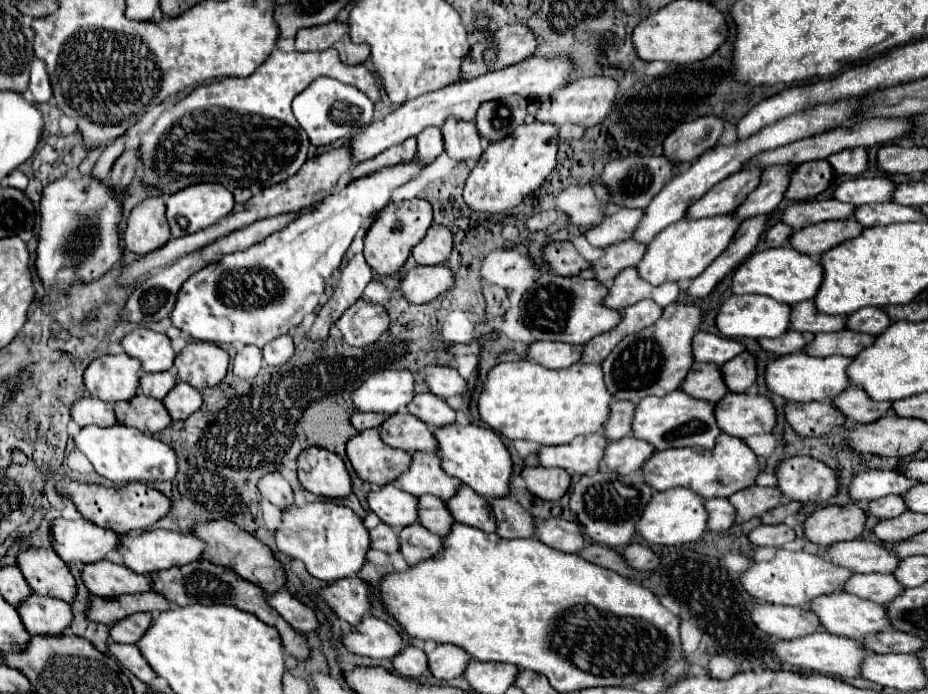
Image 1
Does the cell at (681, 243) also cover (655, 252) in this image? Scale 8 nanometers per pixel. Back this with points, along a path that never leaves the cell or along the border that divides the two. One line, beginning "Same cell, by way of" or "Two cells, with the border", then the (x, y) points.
Same cell, by way of (661, 247)

